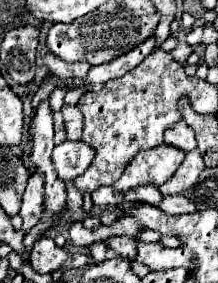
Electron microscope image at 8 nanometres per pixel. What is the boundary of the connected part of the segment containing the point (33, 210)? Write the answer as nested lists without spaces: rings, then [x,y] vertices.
[[[33,174],[23,194],[23,206],[19,212],[19,216],[23,218],[23,228],[21,228],[23,234],[27,234],[39,222],[39,216],[43,212],[41,204],[43,204],[43,176]]]

